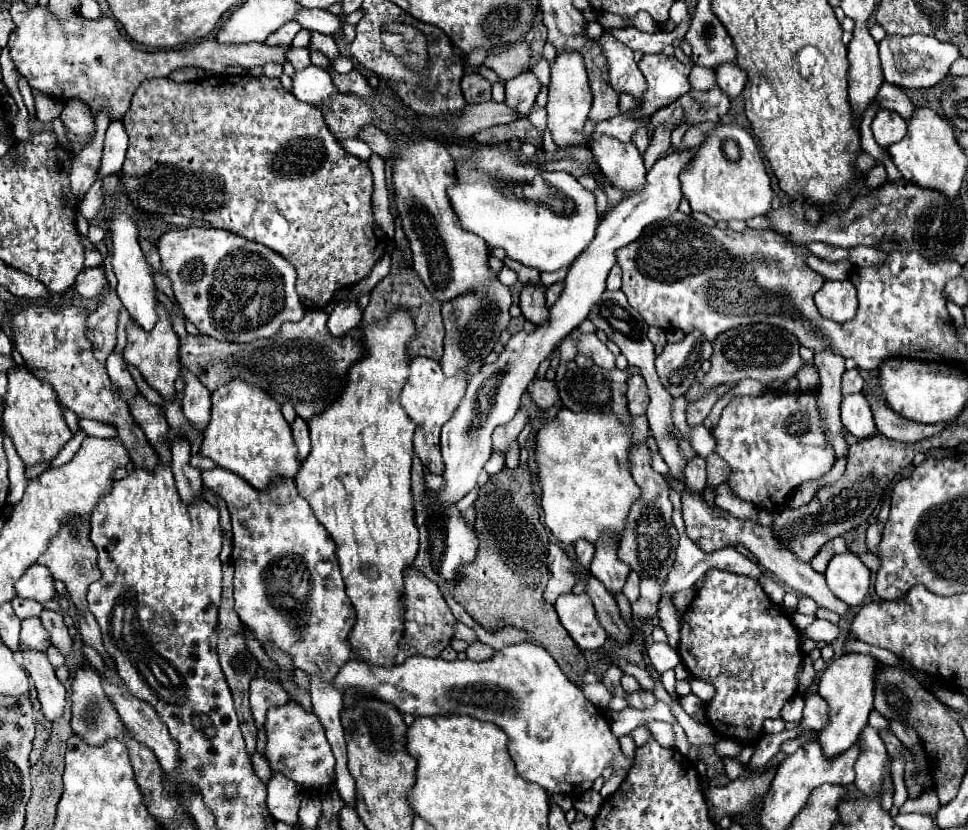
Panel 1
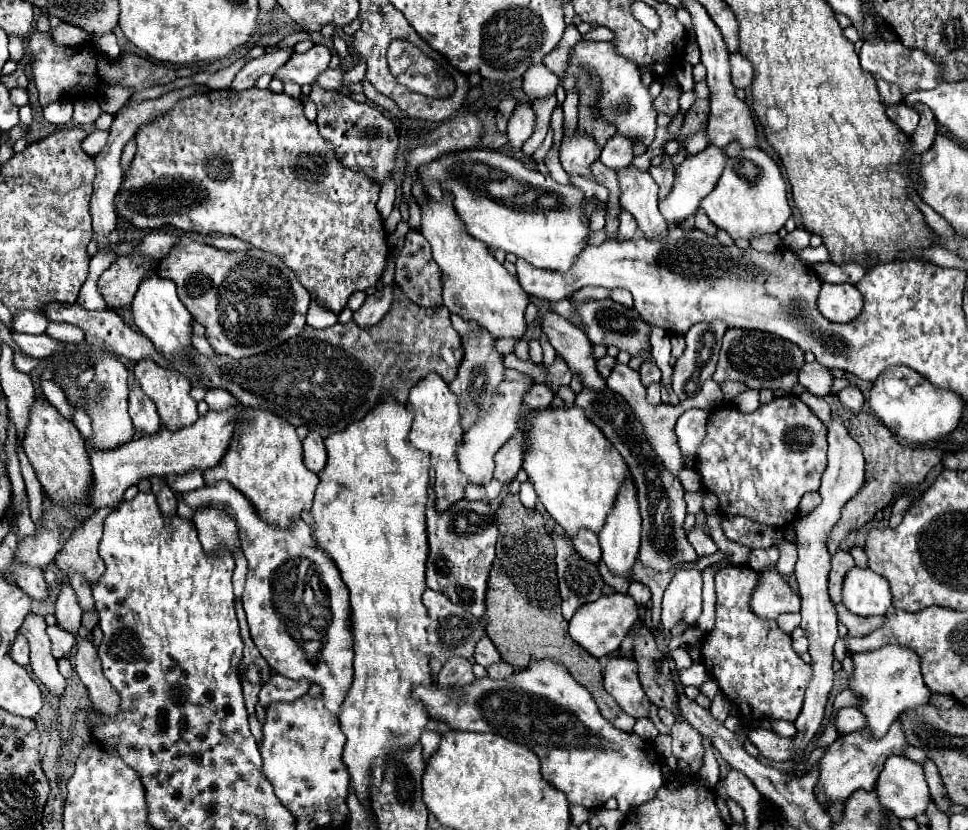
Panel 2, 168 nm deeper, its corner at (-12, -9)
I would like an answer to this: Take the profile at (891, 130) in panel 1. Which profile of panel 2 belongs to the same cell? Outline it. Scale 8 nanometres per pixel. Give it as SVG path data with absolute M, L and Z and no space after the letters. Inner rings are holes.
M903 102L899 104L893 104L893 106L887 106L887 116L891 122L895 122L905 134L913 134L917 124L919 124L919 112Z

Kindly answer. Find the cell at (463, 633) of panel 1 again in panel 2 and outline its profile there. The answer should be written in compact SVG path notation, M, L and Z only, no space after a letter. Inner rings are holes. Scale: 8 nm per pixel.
M487 636L481 638L477 642L477 648L475 648L475 662L485 666L485 668L489 668L491 664L497 664L499 660L501 660L501 656L499 656L497 648L493 646L493 642Z

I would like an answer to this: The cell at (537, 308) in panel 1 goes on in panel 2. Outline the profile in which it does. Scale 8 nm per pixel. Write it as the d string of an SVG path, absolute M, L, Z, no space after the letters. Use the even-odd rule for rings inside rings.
M547 312L541 324L543 332L549 336L549 342L557 350L557 354L567 362L567 366L581 378L583 386L589 390L605 390L607 384L599 376L595 368L595 356L593 356L593 344L585 336L581 328L571 324L567 318Z

